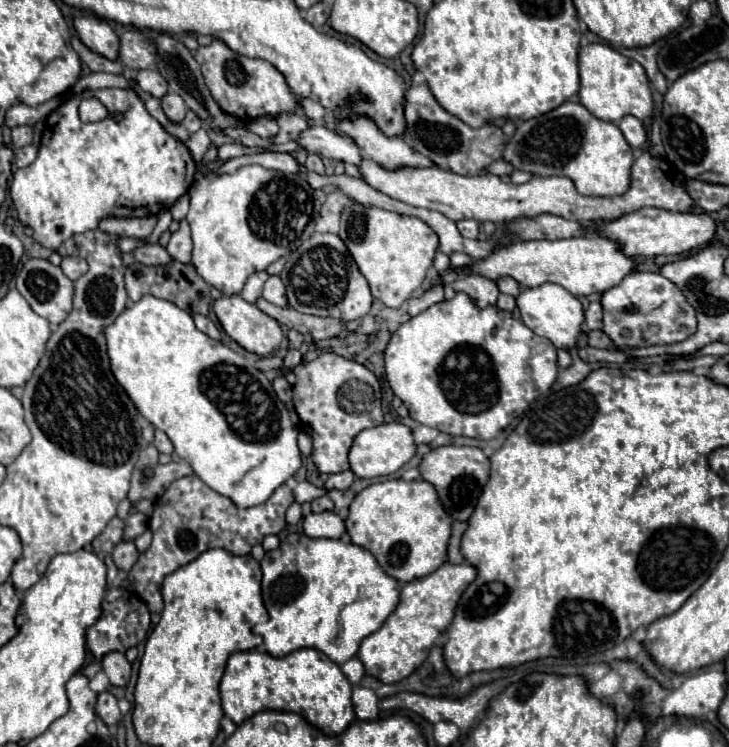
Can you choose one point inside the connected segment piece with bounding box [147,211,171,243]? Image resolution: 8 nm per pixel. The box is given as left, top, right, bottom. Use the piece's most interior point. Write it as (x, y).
(164, 220)

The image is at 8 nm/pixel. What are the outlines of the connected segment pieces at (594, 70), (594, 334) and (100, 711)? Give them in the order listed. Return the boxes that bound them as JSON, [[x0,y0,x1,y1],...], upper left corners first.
[[579,43,653,123],[587,331,611,349],[95,691,121,727]]

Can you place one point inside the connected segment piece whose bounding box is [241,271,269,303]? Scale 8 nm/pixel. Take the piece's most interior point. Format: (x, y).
(252, 290)

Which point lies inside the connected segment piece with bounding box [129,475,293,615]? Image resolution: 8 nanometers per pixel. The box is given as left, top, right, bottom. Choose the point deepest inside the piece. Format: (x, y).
(189, 518)

